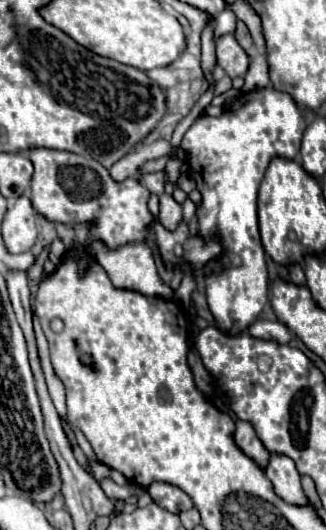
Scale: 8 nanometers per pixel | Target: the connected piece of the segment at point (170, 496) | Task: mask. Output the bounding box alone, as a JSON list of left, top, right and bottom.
[147,481,193,513]

